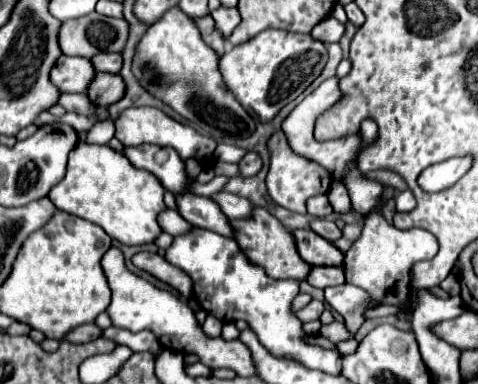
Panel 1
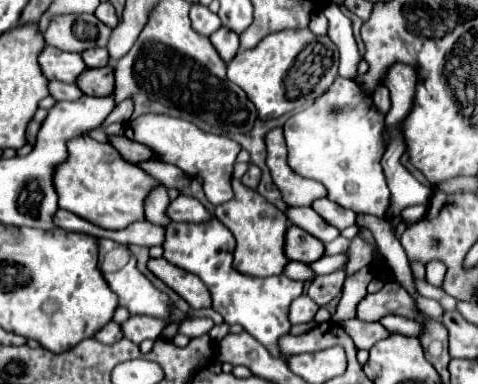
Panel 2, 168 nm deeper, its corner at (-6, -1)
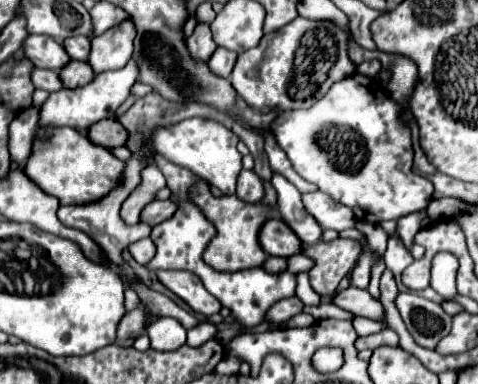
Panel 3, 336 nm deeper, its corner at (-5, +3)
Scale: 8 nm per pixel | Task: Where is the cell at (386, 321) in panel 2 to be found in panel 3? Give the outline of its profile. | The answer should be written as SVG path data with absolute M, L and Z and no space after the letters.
M349 286L347 290L341 290L335 294L333 304L337 304L339 308L353 312L355 316L365 316L371 320L379 320L385 322L385 308L379 300L373 300L373 296L369 296L367 290Z

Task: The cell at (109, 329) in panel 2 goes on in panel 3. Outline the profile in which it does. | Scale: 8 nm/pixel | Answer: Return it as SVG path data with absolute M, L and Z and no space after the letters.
M135 308L133 312L127 312L121 318L119 326L117 326L117 342L125 342L125 340L129 340L133 336L139 336L143 332L143 328L145 328L145 314L143 314L143 310Z

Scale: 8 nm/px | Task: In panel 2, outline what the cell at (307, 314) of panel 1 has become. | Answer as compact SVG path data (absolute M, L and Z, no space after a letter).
M302 294L290 304L290 324L312 322L316 312L318 312L318 304L314 304L314 300L310 300L306 294Z

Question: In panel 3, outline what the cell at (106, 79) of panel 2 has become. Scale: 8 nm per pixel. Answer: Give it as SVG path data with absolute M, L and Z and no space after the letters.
M71 60L71 64L61 70L61 80L63 80L65 88L85 86L85 84L89 84L93 78L95 78L95 72L93 72L93 68L91 68L87 62Z

